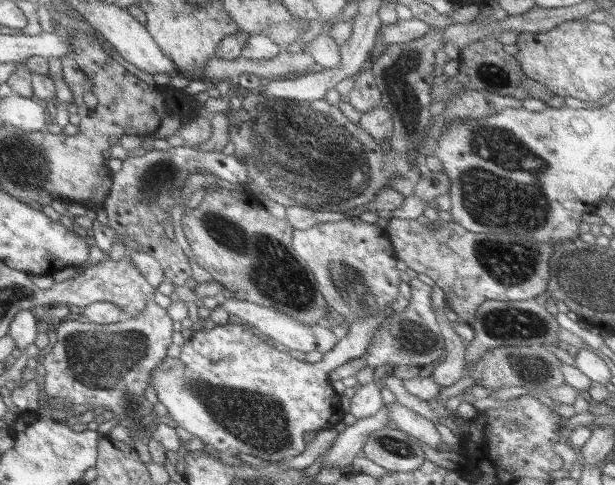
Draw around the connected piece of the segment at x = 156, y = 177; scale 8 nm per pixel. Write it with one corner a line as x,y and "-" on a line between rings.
172,147
161,151
151,149
143,156
127,157
123,168
113,174
112,186
103,206
107,211
107,225
118,236
131,238
139,244
138,250
152,256
162,268
164,280
175,287
186,286
192,277
191,264
175,239
171,223
171,207
175,205
177,193
185,188
189,175
196,174
197,168
209,170
221,180
231,184
245,184
249,180
247,169
233,155
222,152
201,152
190,147

